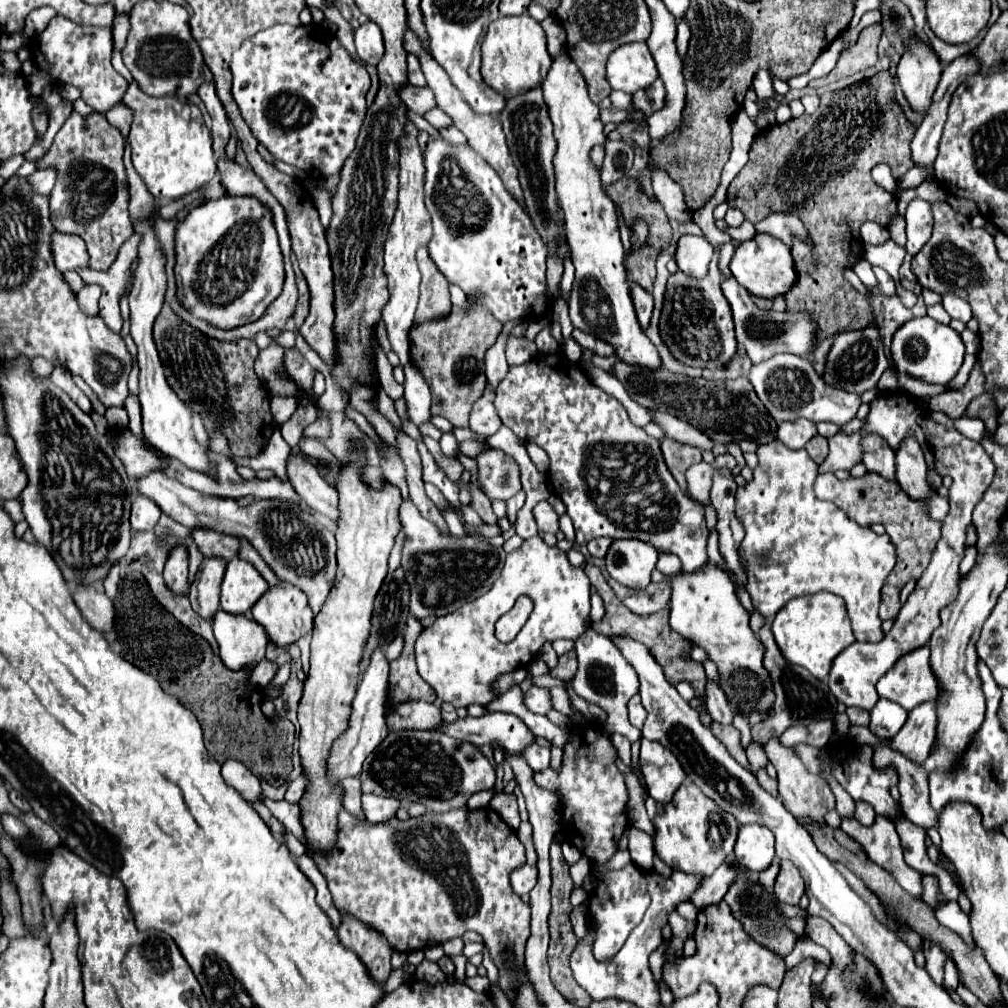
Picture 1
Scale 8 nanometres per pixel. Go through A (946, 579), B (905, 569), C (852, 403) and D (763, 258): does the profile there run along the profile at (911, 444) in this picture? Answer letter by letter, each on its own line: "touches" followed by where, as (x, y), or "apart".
A: touches (919, 443)
B: touches (906, 492)
C: apart
D: apart

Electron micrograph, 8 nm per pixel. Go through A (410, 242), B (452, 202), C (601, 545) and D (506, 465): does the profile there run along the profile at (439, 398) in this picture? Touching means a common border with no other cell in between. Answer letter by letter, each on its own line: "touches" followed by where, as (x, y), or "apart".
A: touches (408, 343)
B: touches (489, 311)
C: apart
D: apart

